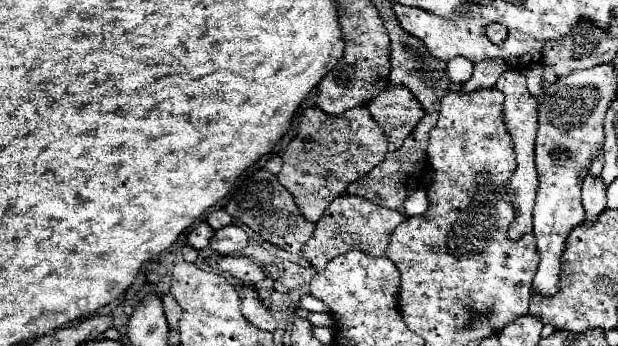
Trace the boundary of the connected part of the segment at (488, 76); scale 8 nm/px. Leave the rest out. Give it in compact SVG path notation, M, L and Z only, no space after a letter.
M487 58L487 60L481 60L475 64L475 72L473 76L467 80L463 92L471 92L471 90L477 90L481 86L495 86L497 78L509 70L509 64L505 60L493 60L493 58Z

